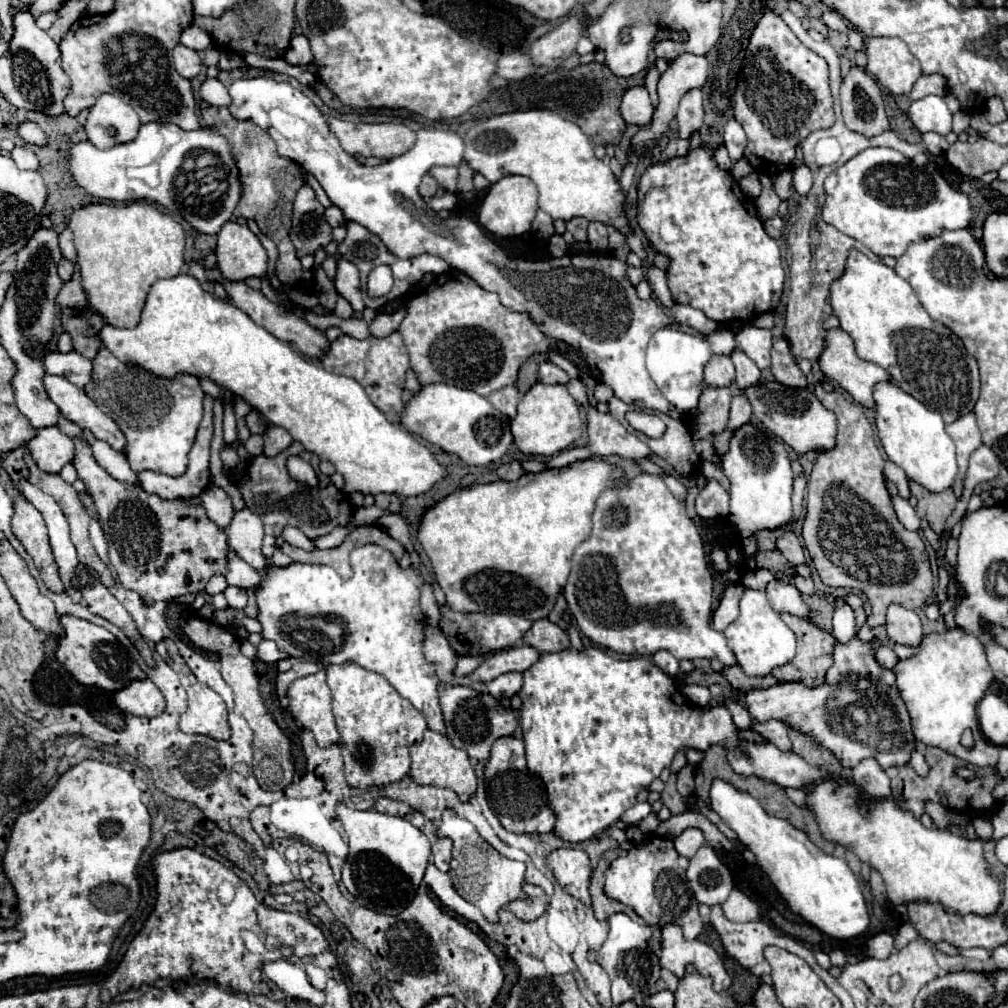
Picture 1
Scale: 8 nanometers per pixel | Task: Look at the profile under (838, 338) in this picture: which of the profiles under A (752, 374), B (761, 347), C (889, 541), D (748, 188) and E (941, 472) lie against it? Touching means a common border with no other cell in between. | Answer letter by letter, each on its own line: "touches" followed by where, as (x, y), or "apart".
A: apart
B: apart
C: touches (851, 398)
D: apart
E: touches (873, 390)

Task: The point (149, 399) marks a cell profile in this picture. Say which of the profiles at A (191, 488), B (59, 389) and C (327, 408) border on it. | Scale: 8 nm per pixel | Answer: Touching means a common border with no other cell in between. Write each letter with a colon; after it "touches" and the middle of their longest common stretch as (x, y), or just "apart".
A: touches (188, 453)
B: touches (109, 417)
C: touches (146, 369)

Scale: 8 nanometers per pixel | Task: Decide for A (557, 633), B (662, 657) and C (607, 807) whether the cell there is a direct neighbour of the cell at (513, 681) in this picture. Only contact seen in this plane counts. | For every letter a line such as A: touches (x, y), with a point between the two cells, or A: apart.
A: apart
B: apart
C: touches (522, 682)

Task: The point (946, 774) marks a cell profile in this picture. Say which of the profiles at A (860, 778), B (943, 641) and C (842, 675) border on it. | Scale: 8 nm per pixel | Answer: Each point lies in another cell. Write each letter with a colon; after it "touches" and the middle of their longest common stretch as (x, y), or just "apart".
A: touches (890, 781)
B: touches (949, 753)
C: touches (896, 765)

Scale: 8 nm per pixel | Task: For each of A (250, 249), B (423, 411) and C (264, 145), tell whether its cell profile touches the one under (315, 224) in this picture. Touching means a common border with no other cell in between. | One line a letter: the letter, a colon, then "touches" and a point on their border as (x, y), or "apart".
A: apart
B: apart
C: touches (290, 223)

